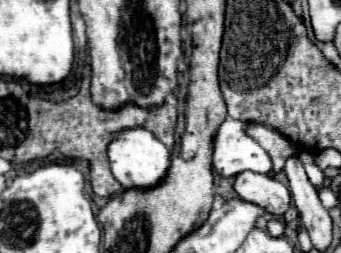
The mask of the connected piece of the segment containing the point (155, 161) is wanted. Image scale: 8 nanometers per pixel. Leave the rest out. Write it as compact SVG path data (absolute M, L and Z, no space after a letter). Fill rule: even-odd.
M131 128L131 130L119 132L117 138L109 144L109 160L111 160L111 172L123 188L147 190L165 180L167 168L171 164L171 152L149 130Z

